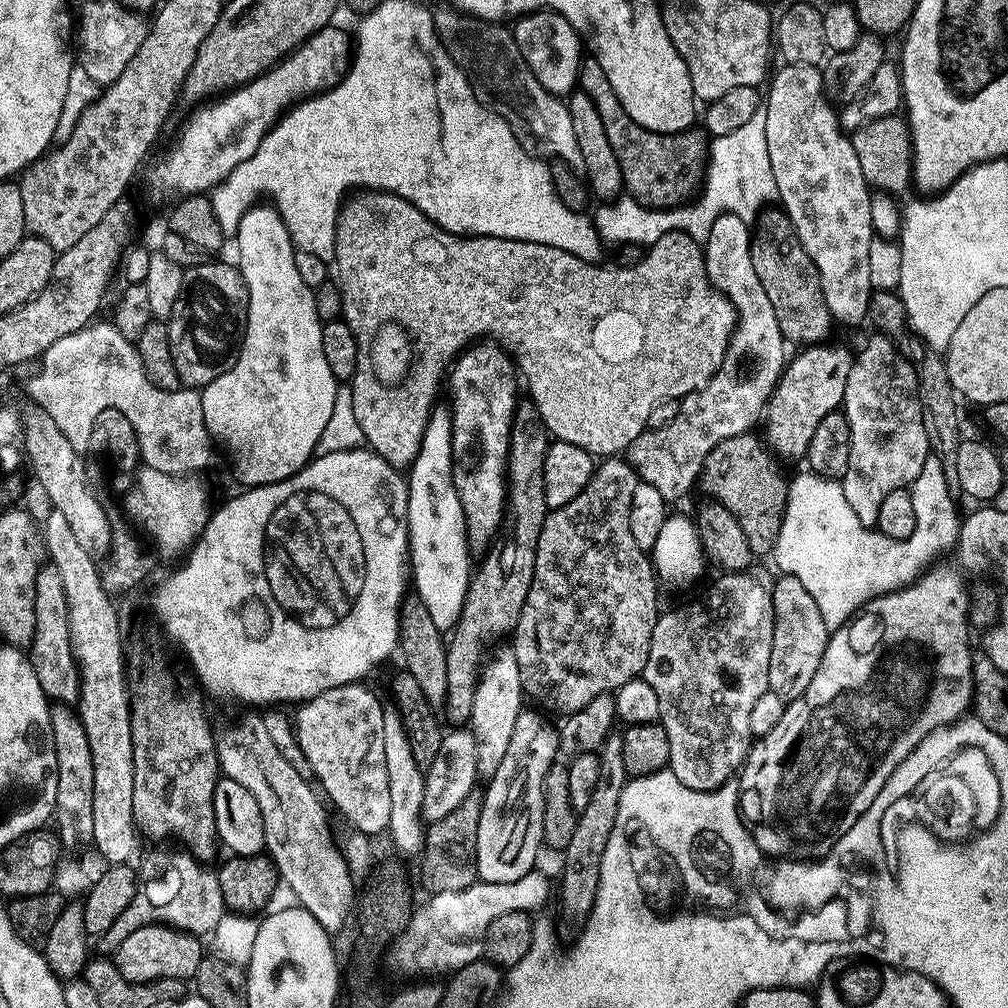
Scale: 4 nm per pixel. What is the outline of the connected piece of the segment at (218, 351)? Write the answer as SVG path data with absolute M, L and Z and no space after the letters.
M196 264L184 268L182 290L174 302L174 310L168 317L168 342L172 347L172 361L184 386L203 386L214 382L236 361L236 353L244 341L248 325L248 287L239 267L228 264Z

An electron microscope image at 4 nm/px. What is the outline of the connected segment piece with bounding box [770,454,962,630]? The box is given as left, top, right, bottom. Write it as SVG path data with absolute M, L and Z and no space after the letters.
M929 454L929 456L926 458L926 460L924 462L924 465L922 466L922 474L918 474L918 478L910 486L910 491L912 493L912 497L914 498L914 510L916 511L916 525L914 526L914 534L910 534L910 538L906 538L905 540L895 540L894 538L886 538L885 536L881 536L879 534L874 534L873 529L871 527L869 527L869 525L861 524L860 519L858 518L858 514L855 512L855 510L853 510L853 508L850 506L850 502L846 498L846 494L844 493L843 483L841 483L841 481L839 479L833 478L831 475L828 475L828 474L817 474L811 470L804 470L804 473L802 473L801 476L797 478L796 481L794 479L791 481L790 491L788 493L788 503L785 504L785 506L784 506L784 517L782 517L780 520L780 529L778 530L778 536L776 538L776 545L774 545L772 547L770 556L771 556L771 559L772 558L776 559L776 564L778 567L780 567L779 571L781 573L783 573L783 575L793 576L794 578L798 578L798 582L802 582L802 586L806 586L806 590L810 590L810 594L814 598L815 604L818 605L818 611L820 611L820 613L822 613L822 622L826 622L826 626L829 628L829 630L835 630L837 628L841 628L843 626L843 624L848 623L848 621L851 620L853 616L857 615L857 613L859 613L861 611L861 609L863 609L865 607L865 605L867 605L869 600L874 600L874 599L876 599L877 596L885 596L885 594L887 594L887 592L897 592L898 589L900 589L900 588L907 588L908 585L911 584L913 580L917 579L917 577L919 577L921 575L921 573L923 573L925 571L925 569L927 569L929 567L929 565L931 565L933 563L933 561L935 561L932 559L934 559L935 556L938 555L939 552L943 550L943 548L948 548L951 546L951 544L953 547L953 545L955 545L957 543L958 537L960 535L960 526L961 526L962 520L959 515L956 517L956 504L954 501L952 501L951 494L948 493L948 480L949 480L949 484L950 484L949 475L947 478L947 476L944 474L944 464L936 456L939 456L939 455Z

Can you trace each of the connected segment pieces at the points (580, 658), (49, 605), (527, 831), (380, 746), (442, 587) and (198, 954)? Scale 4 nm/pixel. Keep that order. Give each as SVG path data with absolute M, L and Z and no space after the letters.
M597 467L578 498L549 511L542 534L538 534L538 554L534 558L530 594L526 594L522 614L511 637L513 640L510 640L518 662L521 689L536 700L548 699L550 707L561 708L564 714L582 710L594 698L613 693L626 682L637 679L650 654L650 642L658 619L658 577L649 553L634 542L630 530L634 484L628 481L629 473L625 472L615 476L608 468Z
M44 566L40 569L36 579L34 610L36 629L30 645L34 674L44 693L53 701L75 705L80 698L80 669L76 667L76 655L72 653L72 630L66 590L62 586L62 574L58 574L55 566Z
M521 710L514 722L514 732L510 734L510 746L498 766L498 770L487 781L488 789L482 792L480 821L474 845L474 863L477 877L483 883L518 882L537 867L536 855L544 844L542 834L542 814L544 813L544 779L552 764L557 763L560 752L560 733L557 725L552 725L540 712Z
M357 682L355 684L343 684L338 686L336 689L331 688L326 690L322 694L318 694L312 700L305 700L295 709L296 712L296 740L300 743L300 752L302 755L308 759L308 764L312 767L312 772L314 775L320 779L319 787L322 789L324 787L323 795L336 803L336 808L353 824L355 831L357 833L363 834L369 838L375 838L376 835L383 833L387 829L388 823L390 822L390 788L389 782L387 780L387 766L386 766L386 742L384 741L384 710L385 705L380 704L380 700L371 692L368 688L363 688L365 685L363 683Z
M458 494L408 496L406 519L410 543L410 576L416 579L415 595L426 606L426 610L430 610L430 618L434 618L436 628L451 629L460 619L470 583L470 545L464 530L464 511Z
M151 924L142 926L142 930L134 930L118 946L114 953L114 962L122 974L132 984L150 984L154 980L183 980L191 981L196 975L198 966L203 962L206 949L203 948L201 937L193 936L190 932L184 932L180 928L170 928L166 924Z

